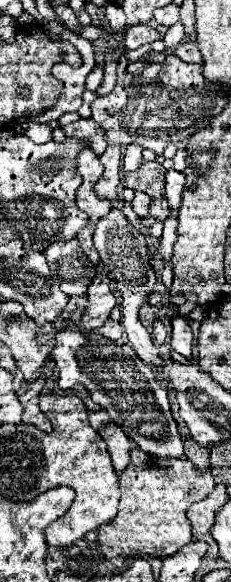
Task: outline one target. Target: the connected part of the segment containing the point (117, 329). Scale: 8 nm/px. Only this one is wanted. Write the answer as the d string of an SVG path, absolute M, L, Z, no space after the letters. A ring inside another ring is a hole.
M108 318L108 320L104 322L104 326L100 328L100 334L102 334L104 338L110 338L110 340L118 340L118 338L122 336L122 326L120 326L118 322L114 322L112 318Z

